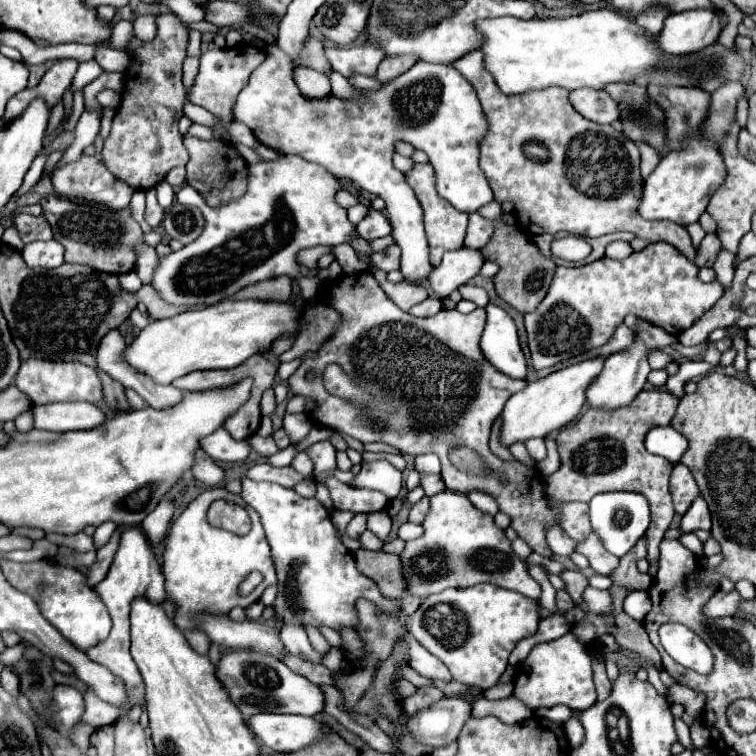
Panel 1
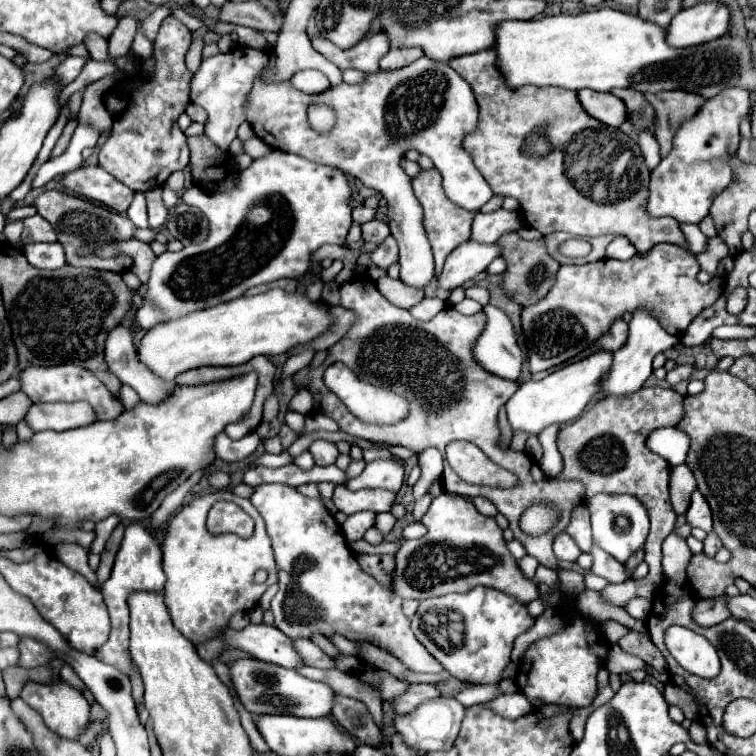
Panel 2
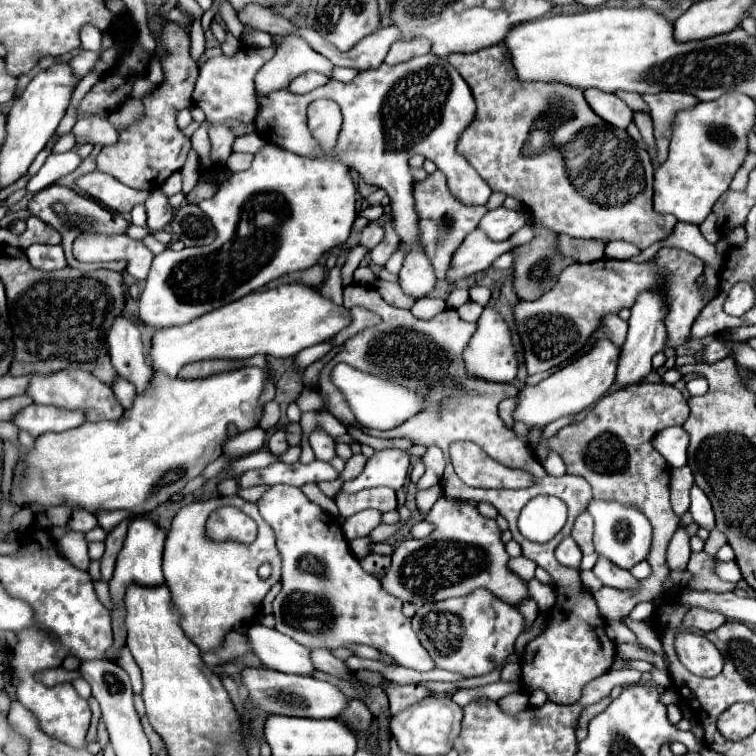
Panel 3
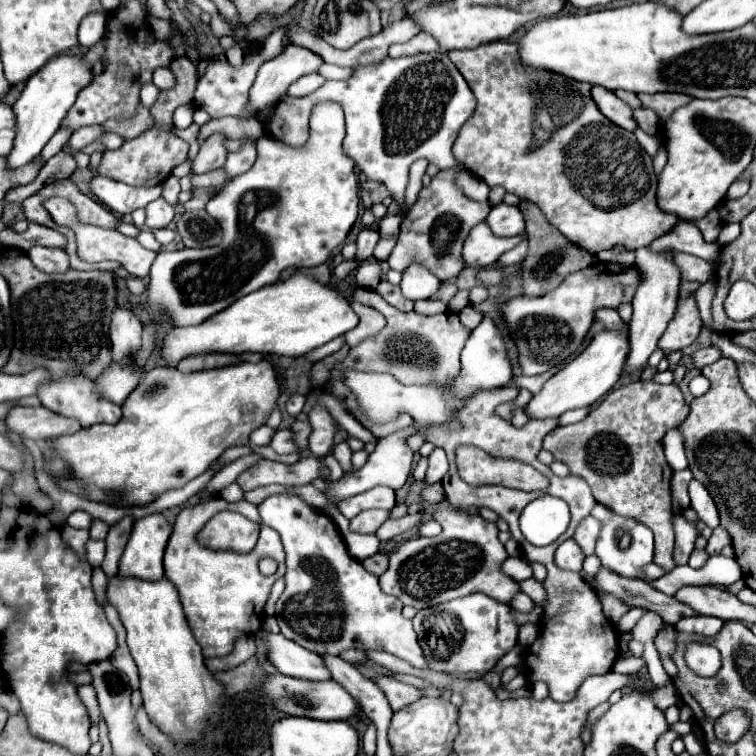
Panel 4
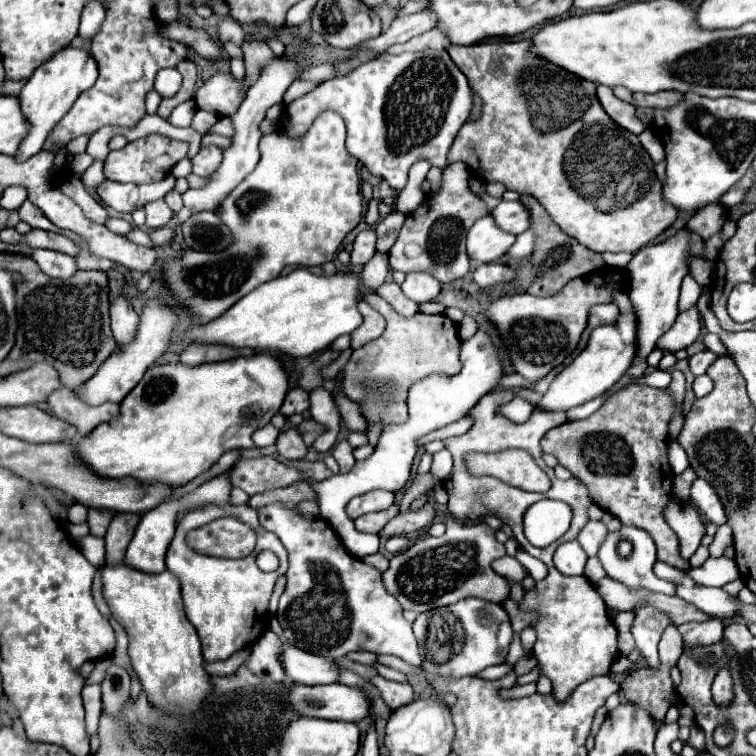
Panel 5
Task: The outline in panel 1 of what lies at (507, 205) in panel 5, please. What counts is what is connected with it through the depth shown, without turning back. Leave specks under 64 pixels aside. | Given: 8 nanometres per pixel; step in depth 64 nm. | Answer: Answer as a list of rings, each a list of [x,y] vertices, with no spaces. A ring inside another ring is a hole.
[[[478,212],[470,214],[464,248],[482,248],[490,240],[490,236],[492,236],[492,224],[484,220]]]

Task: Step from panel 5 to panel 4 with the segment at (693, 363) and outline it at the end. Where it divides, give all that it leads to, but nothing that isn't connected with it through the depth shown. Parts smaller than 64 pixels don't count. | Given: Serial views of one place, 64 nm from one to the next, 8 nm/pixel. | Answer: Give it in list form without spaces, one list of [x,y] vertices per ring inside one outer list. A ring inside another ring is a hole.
[[[708,346],[708,348],[702,348],[702,350],[696,350],[692,354],[692,360],[694,360],[694,366],[696,368],[702,368],[706,364],[712,364],[716,362],[718,358],[722,358],[722,352],[716,348],[716,346]]]

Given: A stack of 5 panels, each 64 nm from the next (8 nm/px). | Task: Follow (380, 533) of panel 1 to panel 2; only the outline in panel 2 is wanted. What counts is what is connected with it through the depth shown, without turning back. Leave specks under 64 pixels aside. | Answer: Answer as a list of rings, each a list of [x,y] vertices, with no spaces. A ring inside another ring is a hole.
[[[384,512],[384,514],[378,514],[378,516],[376,516],[376,524],[374,524],[374,528],[386,536],[386,534],[392,530],[394,522],[396,522],[396,518],[394,518],[390,512]]]

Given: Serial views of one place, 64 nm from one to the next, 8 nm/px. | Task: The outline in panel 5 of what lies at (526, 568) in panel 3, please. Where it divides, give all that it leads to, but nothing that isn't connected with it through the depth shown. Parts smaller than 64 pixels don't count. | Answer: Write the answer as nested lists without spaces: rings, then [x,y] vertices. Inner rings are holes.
[[[504,556],[504,558],[496,560],[496,562],[494,562],[494,570],[496,570],[500,576],[504,576],[504,578],[508,578],[508,580],[512,580],[512,582],[522,582],[522,580],[528,576],[526,568],[524,568],[516,558],[512,558],[512,556]]]

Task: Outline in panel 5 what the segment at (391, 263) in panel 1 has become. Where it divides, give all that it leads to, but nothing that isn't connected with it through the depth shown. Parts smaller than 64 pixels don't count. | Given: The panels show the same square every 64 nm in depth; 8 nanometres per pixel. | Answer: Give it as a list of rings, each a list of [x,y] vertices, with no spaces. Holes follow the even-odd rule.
[[[392,212],[392,214],[378,220],[378,224],[376,224],[376,234],[378,234],[376,250],[378,252],[388,254],[388,250],[392,248],[392,244],[398,238],[398,232],[400,232],[404,220],[406,220],[406,216],[402,212]]]

